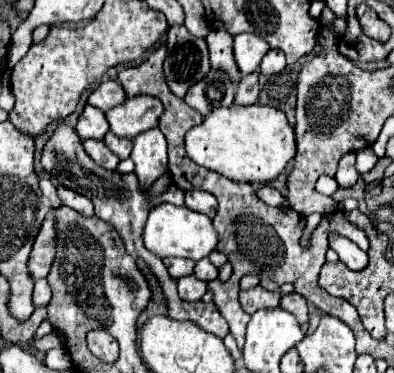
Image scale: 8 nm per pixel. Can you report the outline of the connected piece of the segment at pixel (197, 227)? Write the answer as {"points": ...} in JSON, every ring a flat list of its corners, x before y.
{"points":[[159,204,149,212,143,240,145,240,147,250,159,258,181,256,181,258,191,258,195,262,209,256,217,248,217,242,219,242,209,216,201,212,193,212,187,206,173,206,173,204]]}

